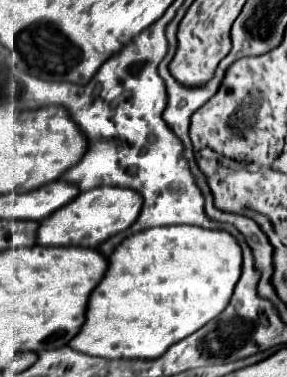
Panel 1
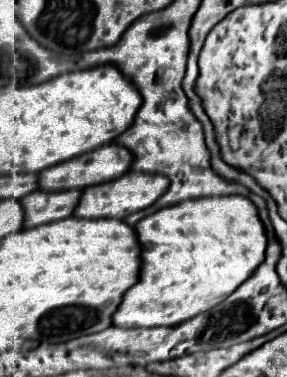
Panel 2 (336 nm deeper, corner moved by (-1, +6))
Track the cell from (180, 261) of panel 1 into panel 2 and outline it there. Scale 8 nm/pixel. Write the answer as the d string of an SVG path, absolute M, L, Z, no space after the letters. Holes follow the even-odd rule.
M210 196L166 206L142 218L136 224L136 234L140 242L140 280L124 292L120 306L112 316L112 326L118 328L178 326L206 310L212 310L246 278L250 278L266 252L266 236L258 210L242 196Z

